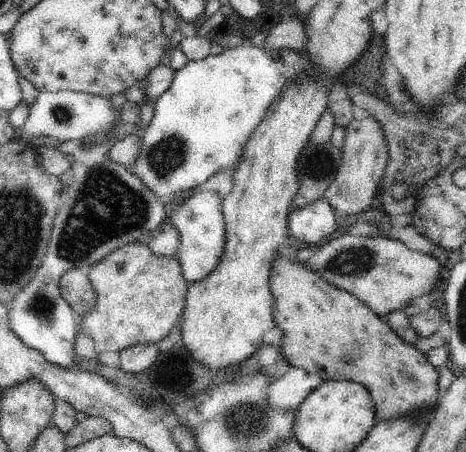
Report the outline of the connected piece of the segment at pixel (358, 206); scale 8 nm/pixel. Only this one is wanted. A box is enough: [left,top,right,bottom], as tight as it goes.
[323,115,389,219]

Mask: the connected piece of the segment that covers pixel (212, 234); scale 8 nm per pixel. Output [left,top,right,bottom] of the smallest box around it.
[170,188,226,285]

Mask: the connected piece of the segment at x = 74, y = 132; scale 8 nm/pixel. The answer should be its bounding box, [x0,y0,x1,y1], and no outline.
[16,91,120,145]

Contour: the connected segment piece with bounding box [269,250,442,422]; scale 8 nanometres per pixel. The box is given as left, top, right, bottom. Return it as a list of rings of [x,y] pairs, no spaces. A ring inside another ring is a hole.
[[[280,250],[273,260],[269,272],[269,289],[273,296],[272,318],[283,332],[279,346],[286,362],[310,374],[318,375],[324,382],[336,380],[356,380],[364,384],[376,402],[376,420],[390,420],[402,414],[412,414],[416,410],[434,406],[439,402],[438,372],[428,362],[426,354],[410,346],[390,328],[383,318],[358,300],[347,290],[330,284],[322,275],[305,263],[296,259],[296,251]]]

